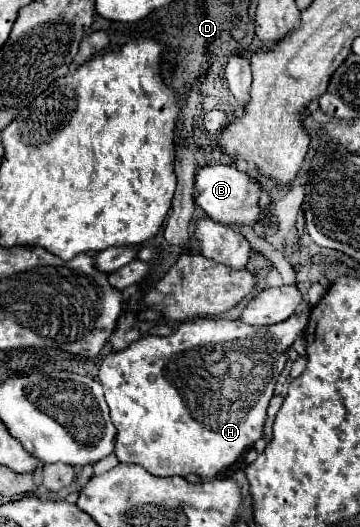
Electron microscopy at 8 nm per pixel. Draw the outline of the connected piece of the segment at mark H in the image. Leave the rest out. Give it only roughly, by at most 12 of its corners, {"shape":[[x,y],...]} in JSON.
{"shape":[[312,306],[196,318],[100,368],[116,456],[212,478],[262,438]]}

